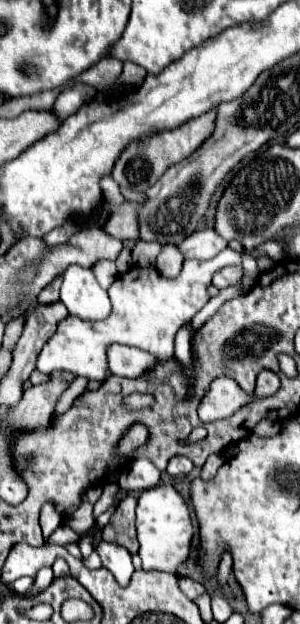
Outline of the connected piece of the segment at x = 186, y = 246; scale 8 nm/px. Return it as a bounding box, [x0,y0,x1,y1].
[177,230,227,260]

